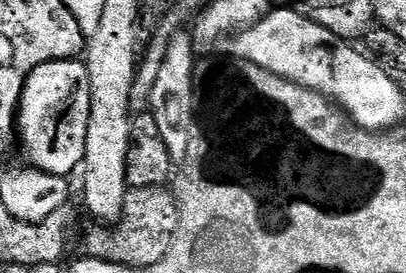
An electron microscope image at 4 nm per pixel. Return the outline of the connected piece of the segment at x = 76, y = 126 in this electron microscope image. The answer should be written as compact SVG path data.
M82 60L50 61L27 76L17 114L17 141L23 144L28 166L42 173L67 177L83 164L85 135L89 135L89 71Z

